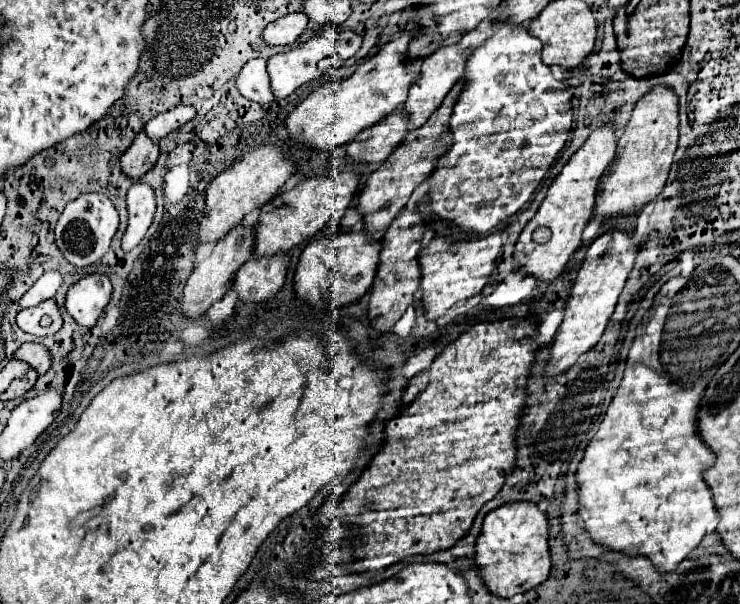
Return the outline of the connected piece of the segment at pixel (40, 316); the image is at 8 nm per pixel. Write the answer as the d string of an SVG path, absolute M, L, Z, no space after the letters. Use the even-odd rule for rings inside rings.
M55 300L39 302L33 308L23 308L17 314L17 326L35 336L53 336L63 324L59 306Z

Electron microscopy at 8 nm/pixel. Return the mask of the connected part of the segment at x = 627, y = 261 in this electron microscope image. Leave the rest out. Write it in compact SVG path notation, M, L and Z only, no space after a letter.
M627 230L605 232L589 244L587 258L581 264L581 270L579 270L573 290L571 290L571 298L567 302L565 318L563 318L563 322L555 334L553 346L551 346L551 358L549 358L549 366L545 370L547 376L565 372L567 368L571 368L577 362L577 358L581 354L585 354L599 342L599 338L615 310L615 304L625 286L625 280L627 280L629 272L633 270L637 254L639 254L639 244L635 244L633 232L627 232Z

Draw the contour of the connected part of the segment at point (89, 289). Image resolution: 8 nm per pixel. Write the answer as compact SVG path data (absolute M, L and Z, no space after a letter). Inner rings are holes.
M89 274L67 292L65 308L81 326L95 326L111 300L111 280L103 274Z

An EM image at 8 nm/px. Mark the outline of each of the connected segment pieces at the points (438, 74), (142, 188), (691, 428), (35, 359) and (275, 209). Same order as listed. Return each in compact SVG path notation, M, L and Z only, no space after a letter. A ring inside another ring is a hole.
M473 30L473 32L465 34L465 38L461 38L457 44L443 46L435 54L431 54L431 56L425 58L425 62L421 66L421 78L411 86L409 98L405 102L405 110L409 110L409 116L413 118L413 126L409 126L409 130L421 126L439 108L439 104L443 102L443 98L451 90L451 86L463 76L467 60L473 54L473 50L479 48L485 40L487 40L487 34L483 30Z
M137 180L127 192L129 224L123 236L123 250L135 248L149 230L155 214L155 190L151 184Z
M675 276L661 286L653 298L653 306L639 322L637 336L625 362L623 380L603 416L597 434L587 444L585 456L577 468L579 516L583 518L591 538L609 550L649 556L661 572L675 570L677 564L687 558L689 552L701 542L709 524L719 518L713 502L713 492L703 480L703 472L713 466L715 454L709 446L705 446L705 442L701 442L697 426L699 402L705 394L707 384L683 388L667 376L665 367L660 362L665 318L677 290L681 290L681 276Z
M31 342L31 344L23 344L15 356L19 360L25 360L27 364L31 364L35 370L39 370L39 374L45 374L51 368L51 352L39 344L39 342Z
M345 170L337 178L329 174L307 178L291 190L277 194L261 208L259 222L255 226L255 254L277 254L277 250L287 252L291 246L297 246L319 232L329 220L341 220L355 196L359 182L361 176L357 172Z

